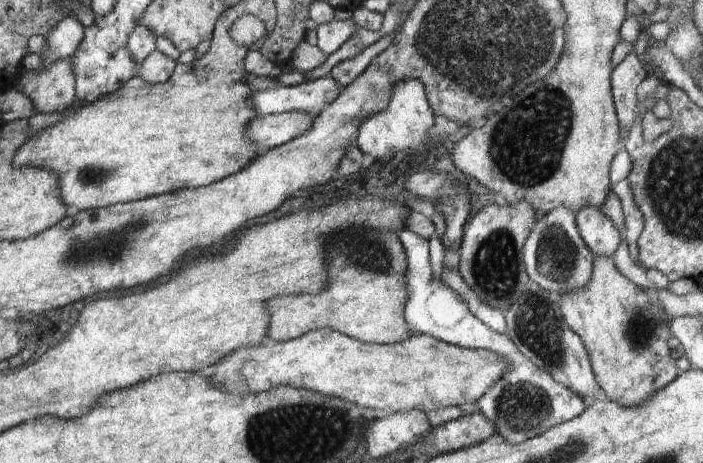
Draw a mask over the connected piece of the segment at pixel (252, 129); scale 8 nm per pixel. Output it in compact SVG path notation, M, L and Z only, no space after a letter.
M304 111L260 115L248 122L246 138L260 146L261 150L267 150L310 132L312 124L314 116Z

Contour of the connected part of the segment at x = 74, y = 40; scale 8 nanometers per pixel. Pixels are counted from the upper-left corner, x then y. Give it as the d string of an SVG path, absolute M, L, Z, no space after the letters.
M68 16L48 32L45 40L46 50L41 54L46 56L46 60L42 62L42 66L50 66L56 60L70 59L70 56L73 56L84 40L84 26L76 18Z

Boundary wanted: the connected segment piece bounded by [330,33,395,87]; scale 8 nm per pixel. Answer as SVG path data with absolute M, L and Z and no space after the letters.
M395 33L382 37L381 40L375 42L370 47L366 48L362 53L355 58L339 62L330 70L330 76L340 82L340 85L345 87L351 84L359 75L361 75L370 64L370 62L388 48L388 44L392 44Z

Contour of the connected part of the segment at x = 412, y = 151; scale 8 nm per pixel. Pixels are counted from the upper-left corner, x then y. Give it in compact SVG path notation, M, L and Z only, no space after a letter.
M406 78L396 82L396 88L392 88L392 98L388 106L382 112L376 112L364 120L358 128L358 136L355 144L362 151L362 154L370 155L373 162L381 165L391 161L397 153L408 150L407 156L414 158L424 150L433 148L432 137L429 130L436 124L432 109L428 106L424 86L419 79Z

